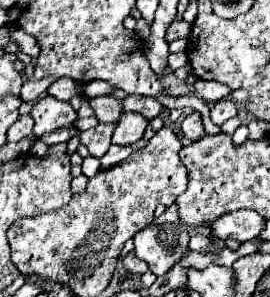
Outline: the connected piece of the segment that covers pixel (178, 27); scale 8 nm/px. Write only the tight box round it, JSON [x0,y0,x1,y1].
[168,19,190,41]

